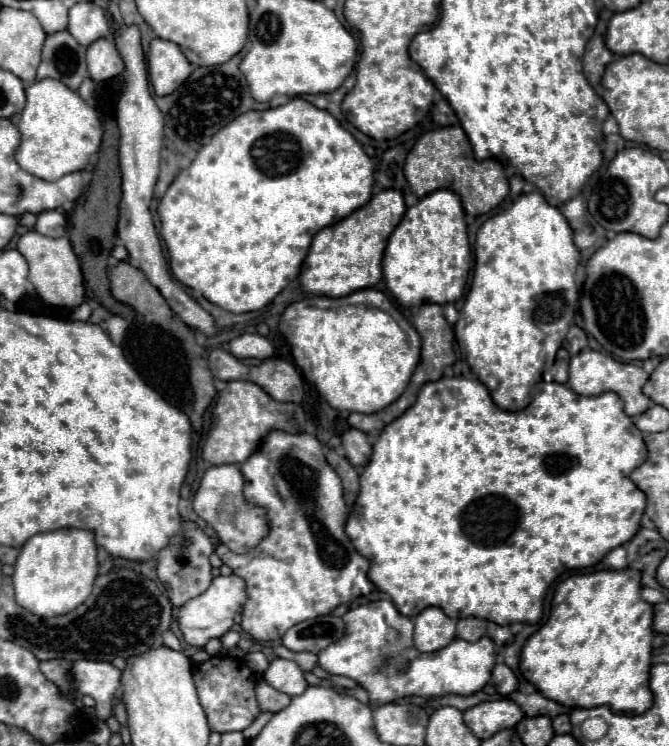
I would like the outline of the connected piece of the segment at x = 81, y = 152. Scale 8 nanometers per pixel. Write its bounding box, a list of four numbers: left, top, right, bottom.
[17,78,101,180]

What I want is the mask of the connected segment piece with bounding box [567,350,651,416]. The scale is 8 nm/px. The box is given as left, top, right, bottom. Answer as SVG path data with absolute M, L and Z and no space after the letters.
M583 350L577 356L571 358L571 366L569 366L569 386L573 392L577 394L585 394L585 396L595 396L595 394L603 394L603 392L615 392L623 398L625 402L625 412L629 416L639 416L641 412L645 412L645 408L651 406L651 400L641 392L645 380L649 378L649 374L637 366L637 364L627 364L627 362L617 362L615 358L601 354L597 350Z

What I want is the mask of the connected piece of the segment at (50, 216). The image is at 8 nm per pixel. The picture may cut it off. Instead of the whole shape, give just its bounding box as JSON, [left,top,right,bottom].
[35,210,65,236]

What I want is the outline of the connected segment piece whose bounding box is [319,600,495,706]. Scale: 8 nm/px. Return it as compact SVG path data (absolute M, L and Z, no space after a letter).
M377 600L345 614L345 636L319 654L319 666L331 674L357 680L367 692L371 706L387 704L401 696L469 696L479 692L495 666L495 646L483 636L477 642L455 638L443 650L423 654L413 646L413 622L397 612L391 600Z

